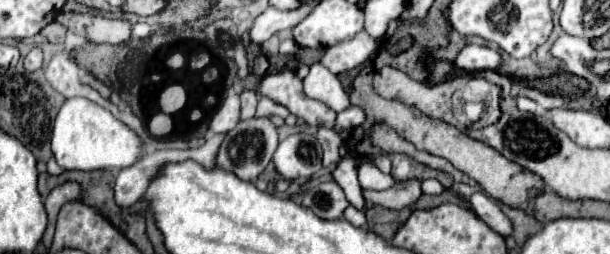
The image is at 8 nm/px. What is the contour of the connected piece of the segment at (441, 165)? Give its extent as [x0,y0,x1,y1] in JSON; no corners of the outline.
[370,123,476,185]

